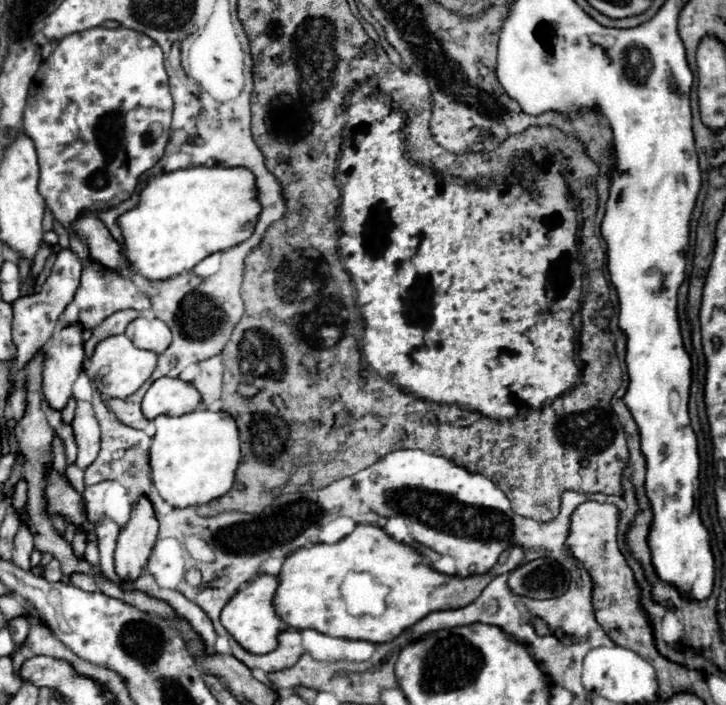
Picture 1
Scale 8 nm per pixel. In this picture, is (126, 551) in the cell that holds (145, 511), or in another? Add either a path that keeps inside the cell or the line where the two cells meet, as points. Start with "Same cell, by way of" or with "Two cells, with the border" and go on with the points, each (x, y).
Same cell, by way of (143, 531)

